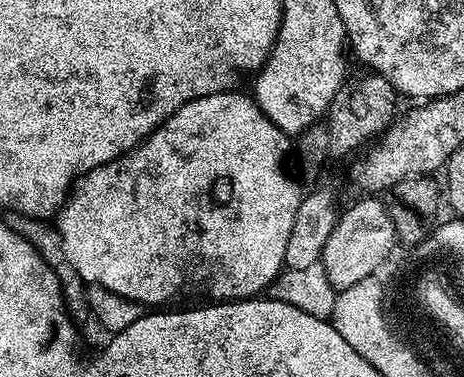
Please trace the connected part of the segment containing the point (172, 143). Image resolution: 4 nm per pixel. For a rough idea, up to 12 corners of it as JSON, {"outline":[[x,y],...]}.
{"outline":[[252,96],[82,173],[86,286],[165,307],[283,272],[302,190]]}

